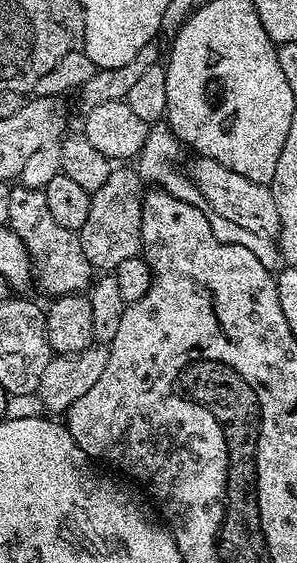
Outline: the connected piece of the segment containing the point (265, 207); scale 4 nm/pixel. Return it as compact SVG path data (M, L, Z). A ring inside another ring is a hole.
M205 155L193 160L193 163L186 167L186 171L192 176L196 188L206 197L208 211L219 213L226 217L226 221L234 221L234 225L246 229L249 233L258 233L258 237L275 240L279 236L278 205L274 205L269 184L250 181L250 177L242 177L242 173L234 173L234 169L226 169L226 165Z

